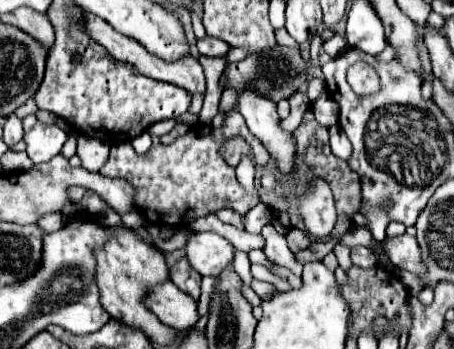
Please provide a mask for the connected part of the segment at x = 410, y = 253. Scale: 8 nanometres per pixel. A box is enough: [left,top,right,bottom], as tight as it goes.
[385,236,425,274]

